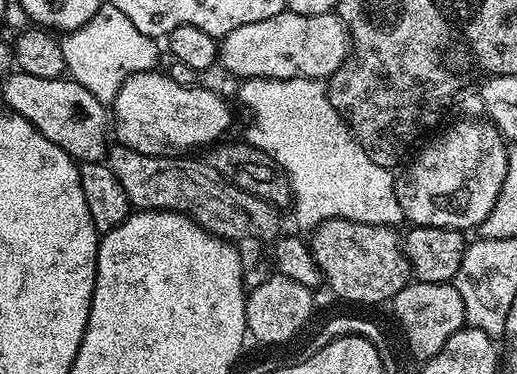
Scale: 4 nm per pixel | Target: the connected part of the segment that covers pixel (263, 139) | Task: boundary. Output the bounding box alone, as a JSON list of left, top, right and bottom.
[240,78,398,228]

